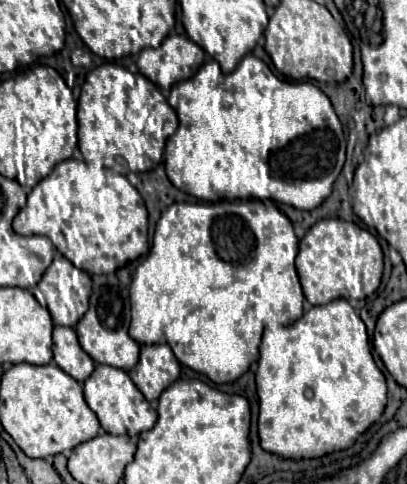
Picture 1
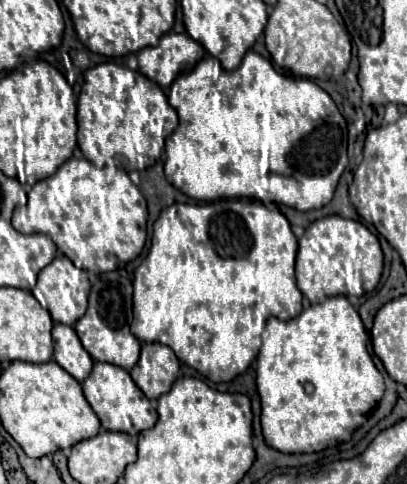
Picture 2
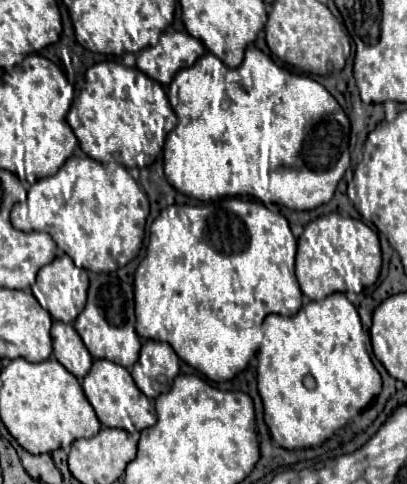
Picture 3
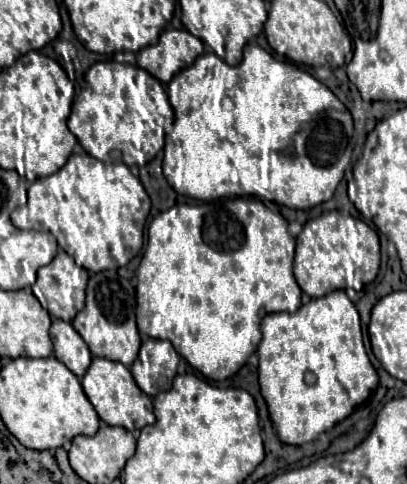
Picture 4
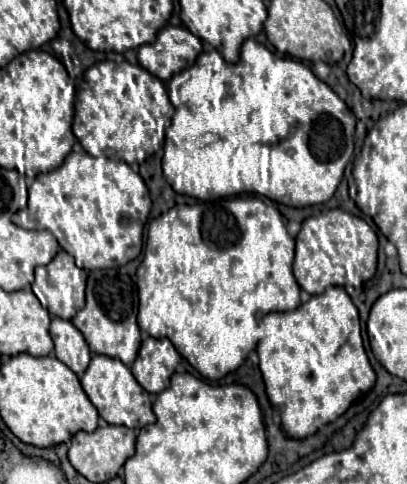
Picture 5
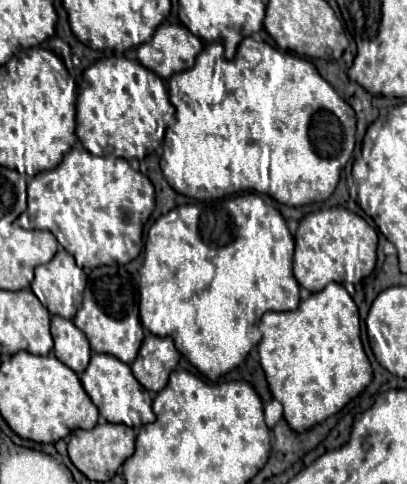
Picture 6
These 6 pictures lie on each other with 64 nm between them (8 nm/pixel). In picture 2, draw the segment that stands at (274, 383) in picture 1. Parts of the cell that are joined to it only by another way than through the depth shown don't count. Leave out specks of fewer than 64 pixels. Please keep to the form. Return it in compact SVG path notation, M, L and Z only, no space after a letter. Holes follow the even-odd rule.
M346 296L310 304L292 320L266 320L256 384L262 398L262 432L272 448L286 454L318 452L348 440L364 424L384 394L384 378L366 346L369 339ZM306 384L312 384L312 390L306 390Z

